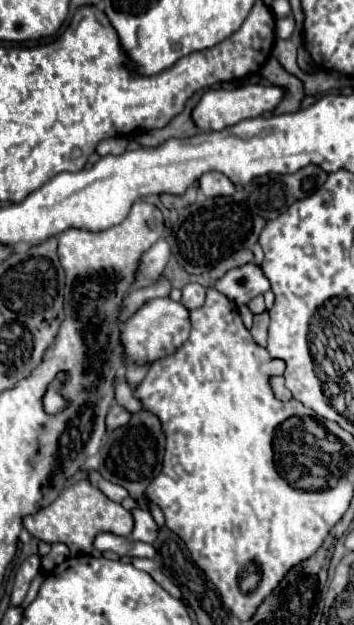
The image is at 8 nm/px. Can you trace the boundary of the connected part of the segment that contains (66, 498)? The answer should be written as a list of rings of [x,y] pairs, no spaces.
[[[80,480],[72,486],[68,486],[50,506],[38,510],[36,516],[34,514],[26,516],[24,528],[42,542],[66,544],[70,548],[70,554],[78,556],[78,554],[92,552],[92,542],[94,542],[96,534],[100,534],[100,532],[130,536],[130,532],[134,528],[134,520],[132,520],[132,514],[126,508],[122,508],[122,504],[116,504],[110,498],[106,498],[94,482]]]

